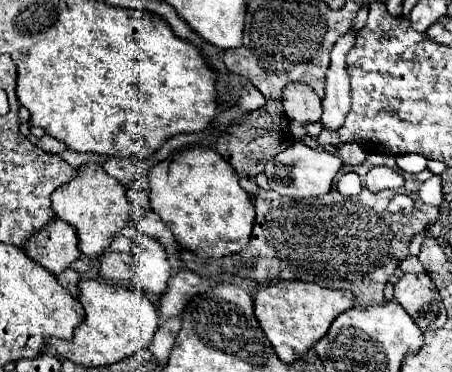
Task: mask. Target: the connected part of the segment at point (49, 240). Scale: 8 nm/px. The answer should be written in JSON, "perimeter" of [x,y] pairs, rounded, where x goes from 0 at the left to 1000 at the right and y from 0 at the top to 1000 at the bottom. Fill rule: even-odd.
{"perimeter":[[[131,586],[113,591],[91,624],[77,624],[46,667],[55,677],[100,677],[95,715],[117,737],[135,737],[162,699],[175,694],[170,629]]]}

